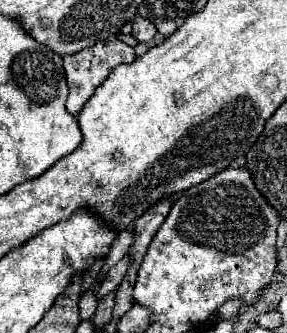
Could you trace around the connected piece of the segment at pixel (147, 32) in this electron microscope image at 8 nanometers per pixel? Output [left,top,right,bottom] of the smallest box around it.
[132,16,156,42]

